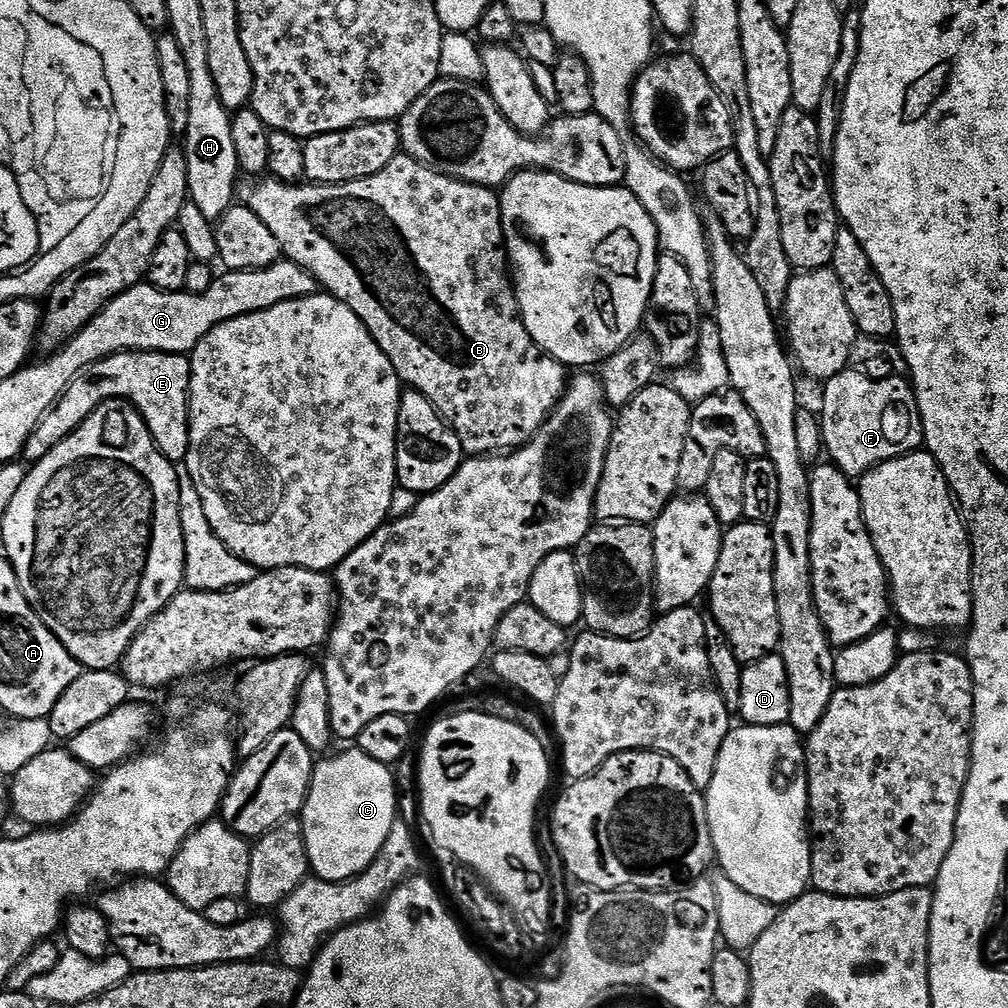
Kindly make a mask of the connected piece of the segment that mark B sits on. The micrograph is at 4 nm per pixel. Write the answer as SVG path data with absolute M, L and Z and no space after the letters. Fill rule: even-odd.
M401 154L392 161L390 161L386 167L382 170L378 170L378 174L374 174L370 178L362 178L361 180L355 180L354 182L346 182L345 184L314 184L311 182L286 184L283 180L275 178L264 178L256 184L248 192L248 200L246 200L246 207L250 210L254 210L254 214L258 214L258 218L262 218L262 222L266 222L267 228L270 229L270 234L274 234L274 238L278 238L278 246L281 253L287 259L293 260L298 266L302 266L302 270L306 270L309 274L316 279L317 285L327 295L334 296L336 299L342 301L346 306L350 306L350 310L354 310L354 314L358 314L358 318L362 323L370 330L370 334L374 338L374 342L378 342L378 346L386 354L386 358L390 358L390 362L394 366L394 370L400 375L401 381L411 391L421 392L426 394L426 398L430 398L430 402L434 402L434 406L443 416L444 421L452 427L458 434L458 438L462 442L465 453L472 458L480 458L485 454L504 454L509 450L515 450L524 447L529 444L534 437L538 434L538 430L543 428L549 416L551 416L553 410L557 404L560 403L561 398L564 397L565 391L570 383L569 373L566 371L565 365L557 362L550 354L546 354L537 344L534 342L534 338L530 338L530 334L526 330L524 320L520 316L520 304L514 298L514 280L510 275L510 261L508 259L508 250L504 247L504 227L500 221L500 197L493 189L482 186L481 184L471 184L465 180L459 180L458 178L450 178L446 174L441 172L435 172L430 166L426 166L422 162L418 162L413 156L407 154Z

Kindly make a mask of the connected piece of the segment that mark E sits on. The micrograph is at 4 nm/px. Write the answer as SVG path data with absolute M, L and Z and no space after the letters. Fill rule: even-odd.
M119 352L113 356L107 356L105 360L94 362L80 372L78 378L74 378L74 382L70 382L70 386L62 394L62 398L58 398L56 405L40 419L38 426L24 444L23 459L35 462L46 458L46 454L50 454L50 450L54 450L54 446L58 446L68 435L76 432L78 426L82 426L82 422L99 404L105 404L108 400L127 400L142 414L142 418L162 455L173 462L187 461L188 447L190 446L188 391L190 390L191 377L191 359L187 355L175 352Z

